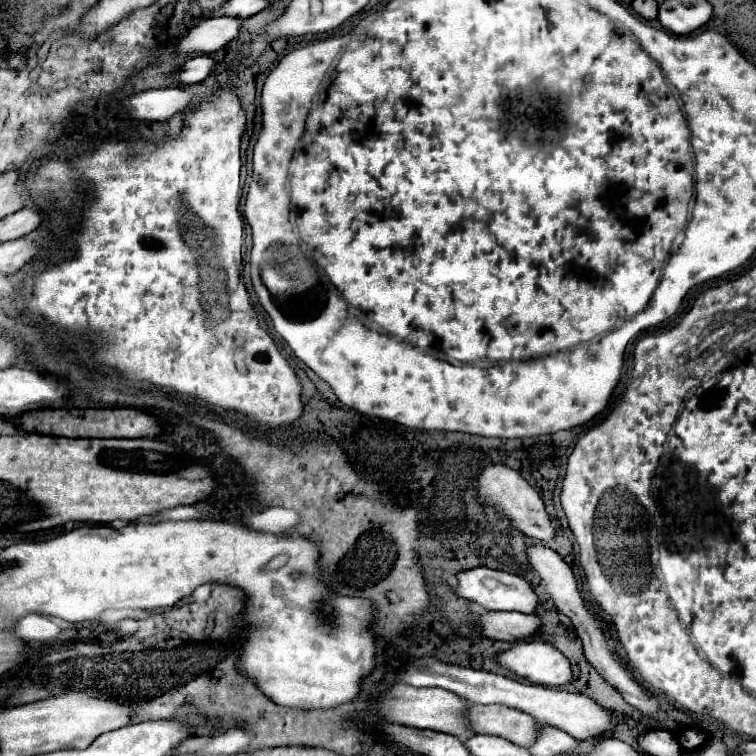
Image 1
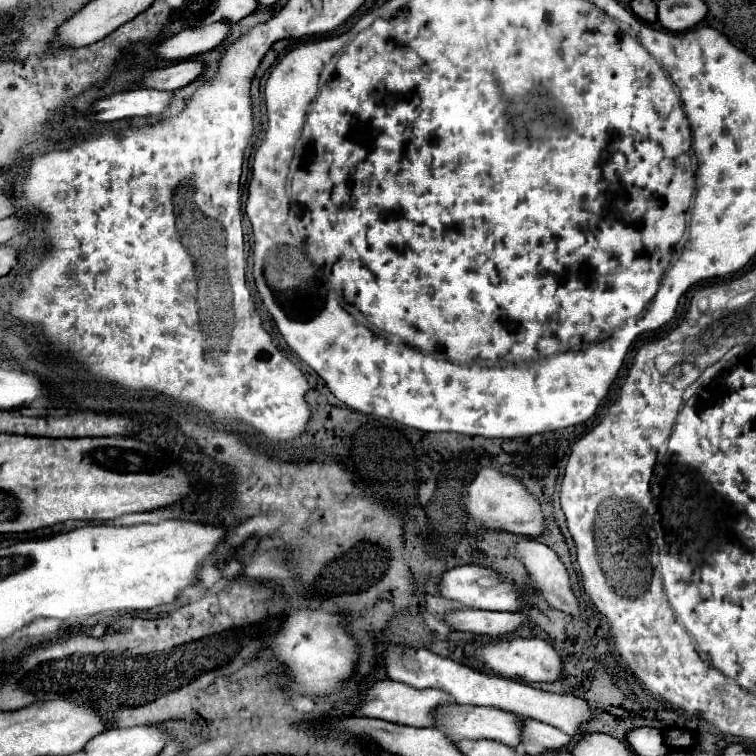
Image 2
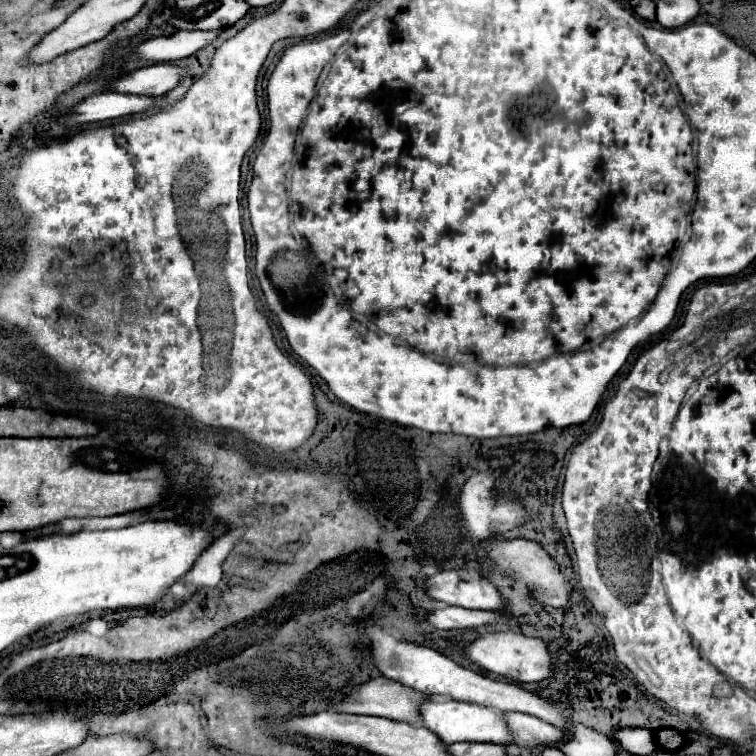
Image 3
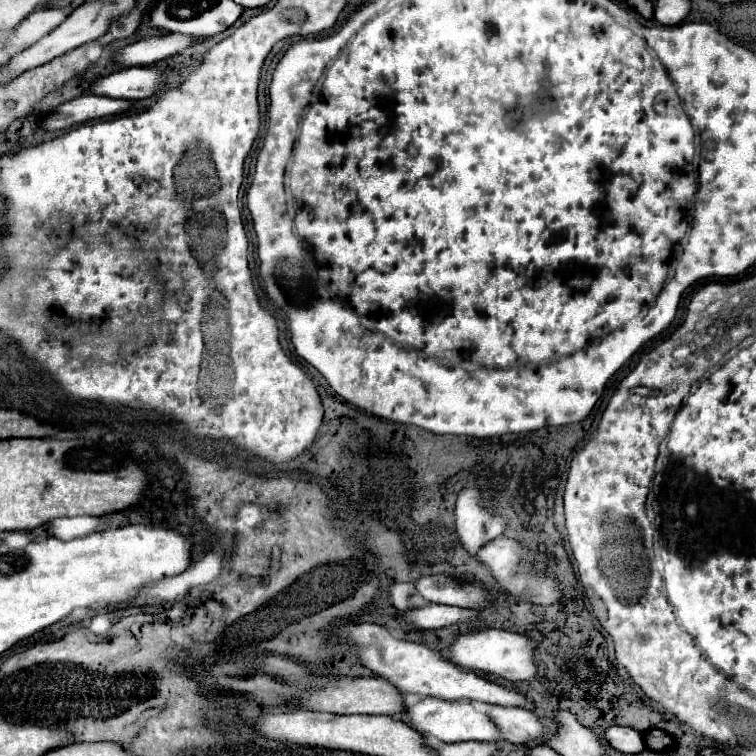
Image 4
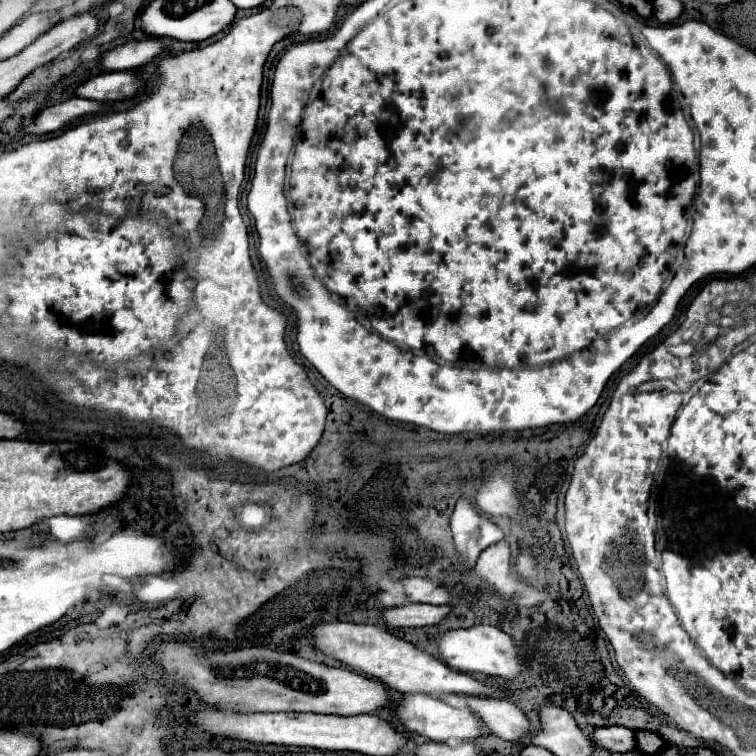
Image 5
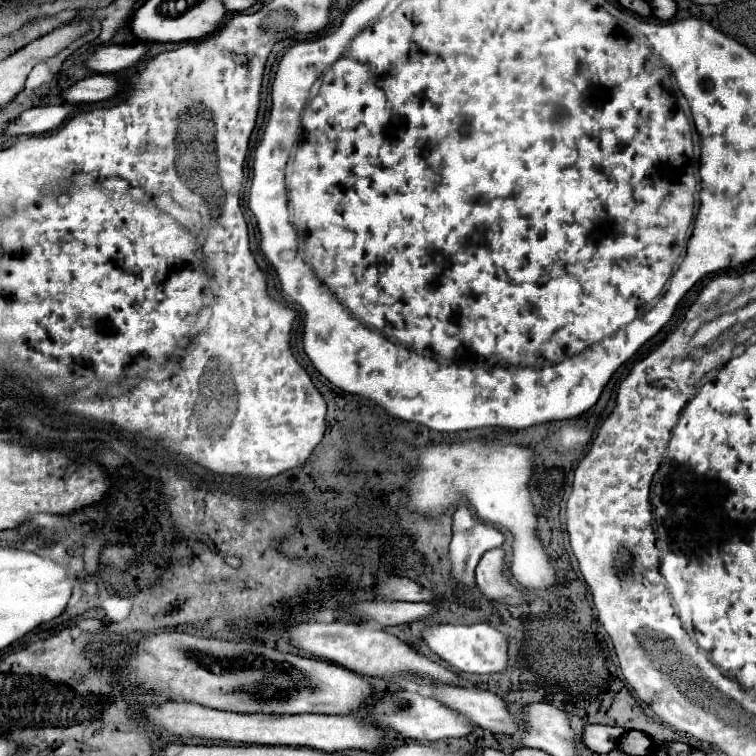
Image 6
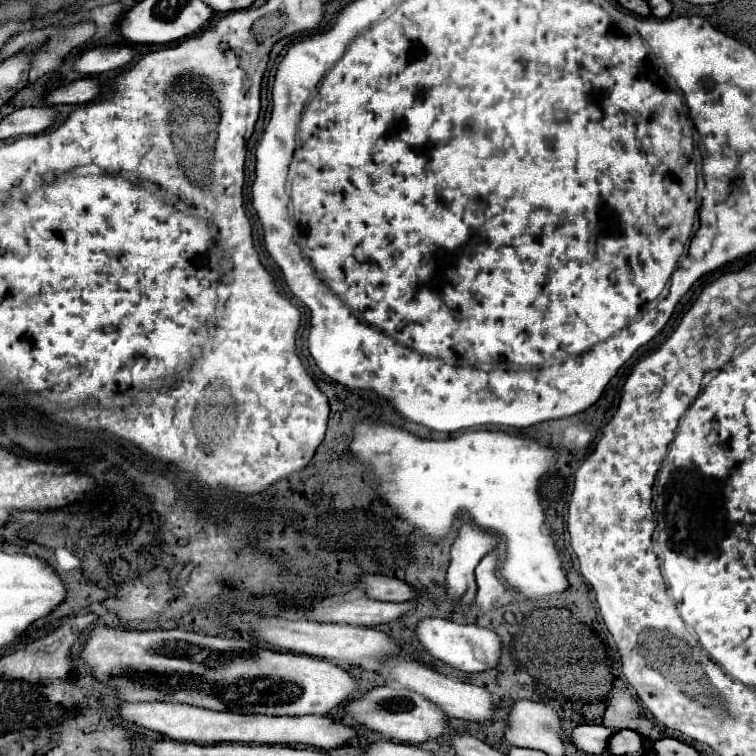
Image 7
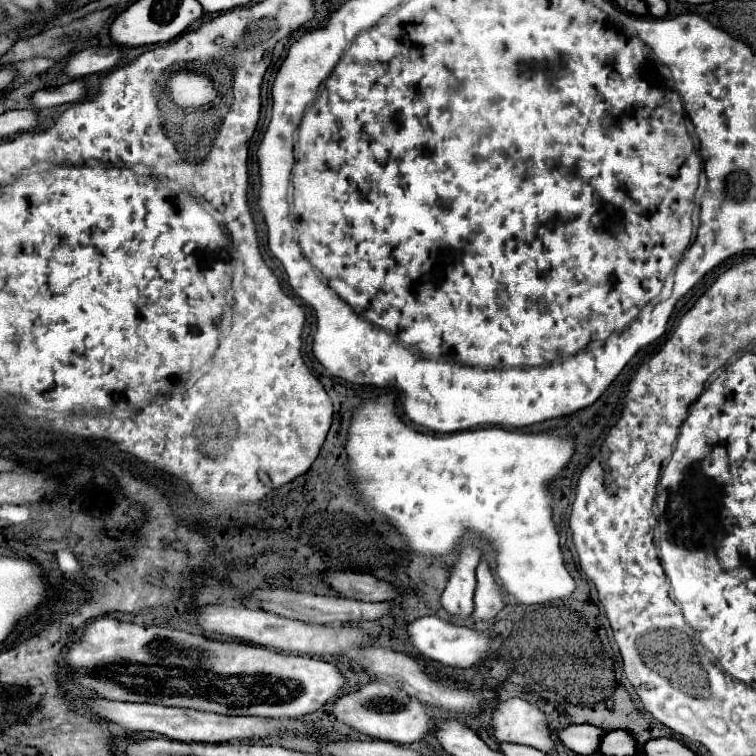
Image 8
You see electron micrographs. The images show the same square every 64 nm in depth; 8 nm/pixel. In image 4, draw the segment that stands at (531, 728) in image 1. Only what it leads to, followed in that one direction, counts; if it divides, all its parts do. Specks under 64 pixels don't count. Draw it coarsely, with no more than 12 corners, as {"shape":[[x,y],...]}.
{"shape":[[422,698],[410,724],[442,742],[496,742],[502,734],[470,702]]}

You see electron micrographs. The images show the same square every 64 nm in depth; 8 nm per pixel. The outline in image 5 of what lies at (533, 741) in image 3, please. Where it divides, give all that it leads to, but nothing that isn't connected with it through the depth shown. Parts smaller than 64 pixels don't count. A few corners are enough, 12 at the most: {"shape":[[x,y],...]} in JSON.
{"shape":[[458,694],[502,740],[520,740],[534,726],[508,698]]}

